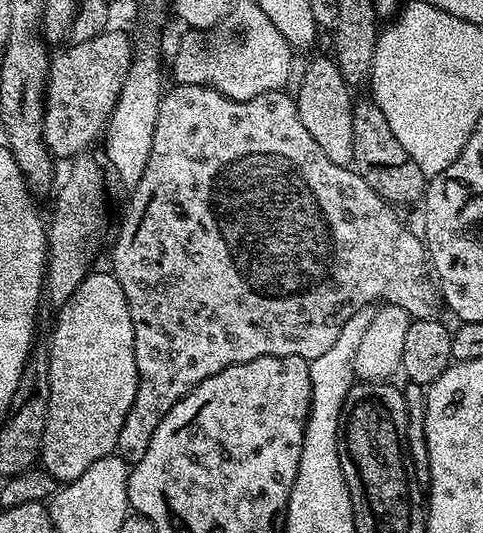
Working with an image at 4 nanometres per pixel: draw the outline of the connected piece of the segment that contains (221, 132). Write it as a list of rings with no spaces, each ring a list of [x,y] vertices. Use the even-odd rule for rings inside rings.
[[[209,84],[204,86],[173,85],[165,93],[163,100],[160,101],[158,124],[154,128],[154,144],[150,148],[150,160],[146,160],[146,168],[142,172],[136,187],[131,189],[130,194],[132,196],[129,198],[128,208],[124,212],[124,220],[120,224],[120,232],[117,234],[116,244],[112,248],[112,266],[110,266],[111,273],[115,274],[117,280],[122,284],[122,292],[126,296],[126,304],[130,308],[130,324],[134,324],[134,360],[138,364],[138,392],[134,396],[134,404],[122,424],[122,432],[118,432],[115,449],[115,453],[129,464],[135,464],[138,460],[142,460],[142,456],[146,456],[146,448],[150,448],[150,436],[154,436],[154,428],[158,428],[158,424],[162,424],[162,416],[166,416],[166,412],[170,412],[170,408],[174,408],[174,404],[178,404],[178,400],[182,400],[194,387],[202,384],[202,380],[206,380],[234,364],[246,364],[250,360],[258,360],[262,356],[298,356],[309,360],[322,356],[322,352],[327,352],[334,345],[334,340],[338,340],[338,332],[342,332],[342,324],[346,324],[346,320],[350,320],[350,316],[354,316],[354,312],[379,302],[389,306],[402,307],[413,320],[434,318],[441,313],[439,310],[442,310],[442,294],[434,281],[433,275],[430,273],[430,259],[421,235],[417,231],[415,234],[396,215],[397,207],[391,202],[384,201],[378,192],[363,179],[360,173],[347,166],[334,164],[334,160],[330,160],[322,153],[322,148],[318,148],[316,141],[310,137],[310,132],[306,132],[302,120],[298,120],[295,97],[285,93],[283,89],[266,92],[254,99],[239,102],[226,97],[222,91],[216,90],[215,87]]]

